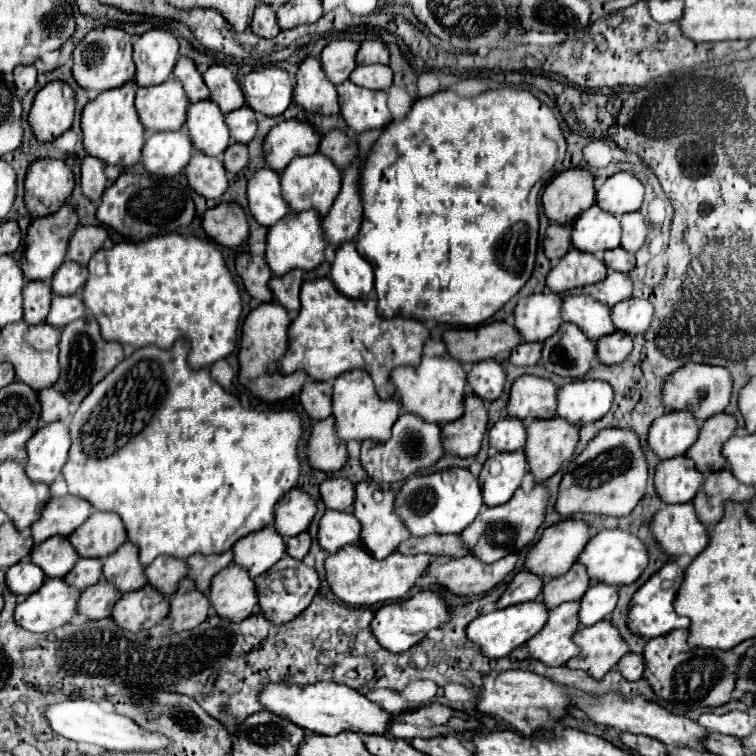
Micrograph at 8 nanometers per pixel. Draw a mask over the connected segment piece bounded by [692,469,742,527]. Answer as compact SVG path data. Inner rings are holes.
M722 469L716 473L710 473L700 489L700 493L694 497L694 507L698 511L698 517L708 525L714 527L724 517L724 501L730 501L738 487L742 483L732 475L730 469Z

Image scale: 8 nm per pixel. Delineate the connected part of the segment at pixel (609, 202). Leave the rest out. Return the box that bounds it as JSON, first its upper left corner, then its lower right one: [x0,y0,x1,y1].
[596,171,646,217]

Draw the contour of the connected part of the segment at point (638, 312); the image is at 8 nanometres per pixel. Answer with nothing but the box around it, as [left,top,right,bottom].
[612,297,654,337]

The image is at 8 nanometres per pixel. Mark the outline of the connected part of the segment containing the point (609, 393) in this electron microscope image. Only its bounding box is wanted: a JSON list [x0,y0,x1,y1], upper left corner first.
[558,379,614,423]

